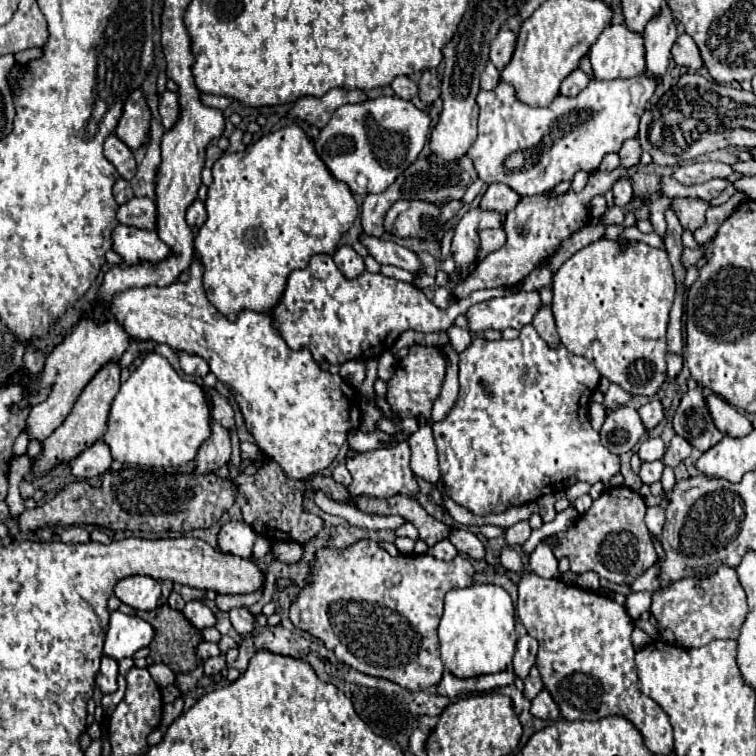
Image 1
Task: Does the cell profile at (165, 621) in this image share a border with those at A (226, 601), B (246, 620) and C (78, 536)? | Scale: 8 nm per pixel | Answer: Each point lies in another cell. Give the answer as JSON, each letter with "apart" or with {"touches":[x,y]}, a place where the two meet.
{"A":"apart","B":"apart","C":"apart"}

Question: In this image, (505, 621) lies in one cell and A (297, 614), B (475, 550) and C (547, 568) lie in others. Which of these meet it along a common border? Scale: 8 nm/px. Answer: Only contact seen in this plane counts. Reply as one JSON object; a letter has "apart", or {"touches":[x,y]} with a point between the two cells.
{"A":{"touches":[439,623]},"B":"apart","C":"apart"}

